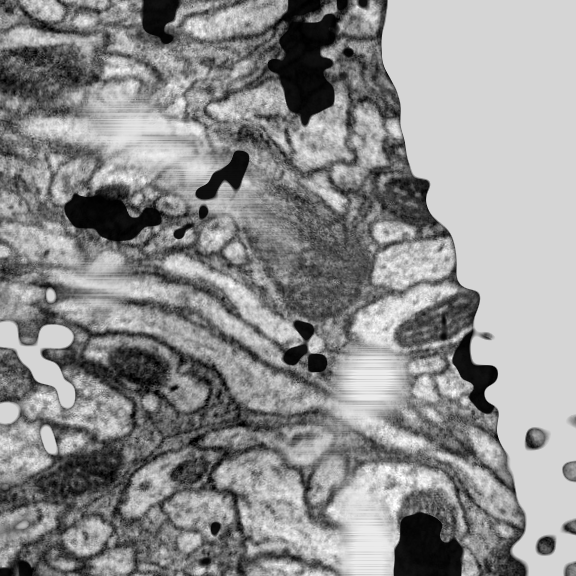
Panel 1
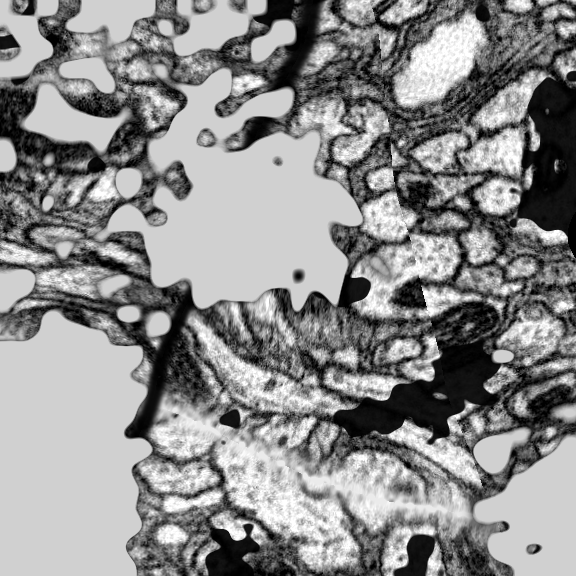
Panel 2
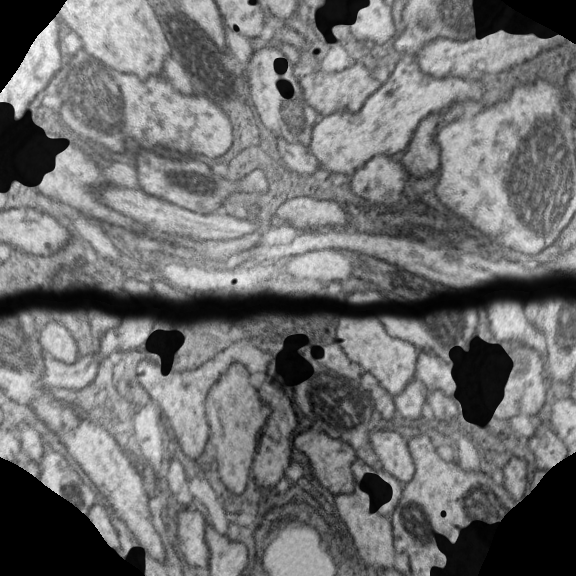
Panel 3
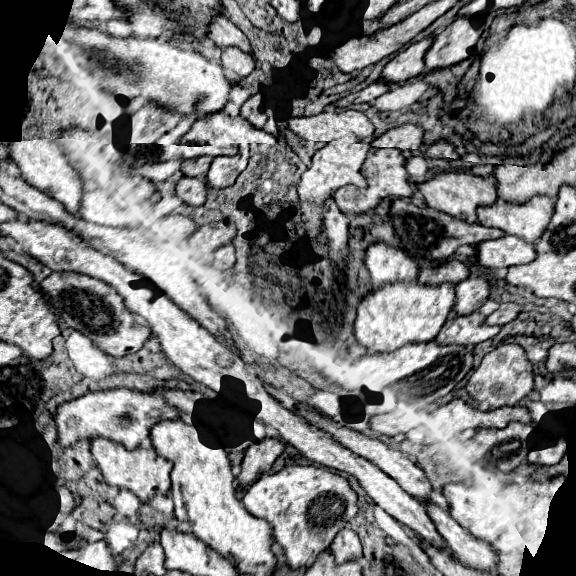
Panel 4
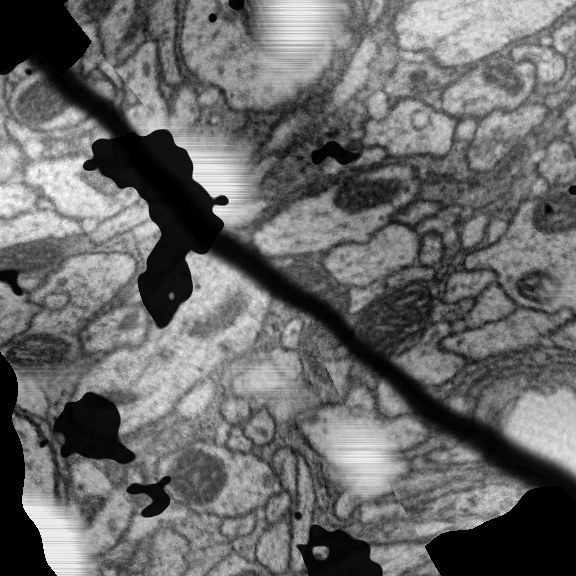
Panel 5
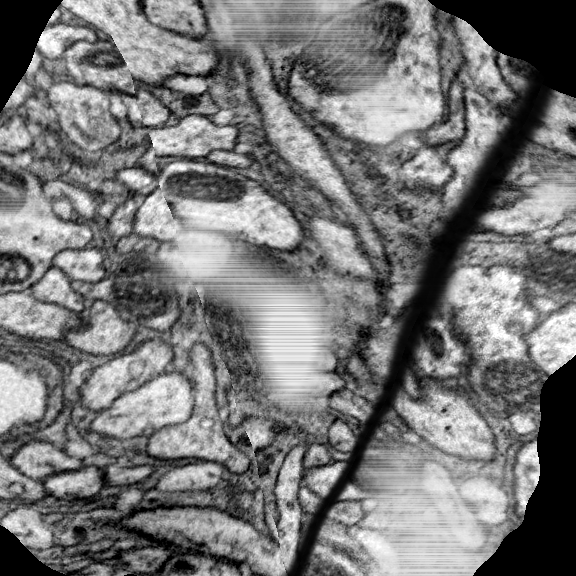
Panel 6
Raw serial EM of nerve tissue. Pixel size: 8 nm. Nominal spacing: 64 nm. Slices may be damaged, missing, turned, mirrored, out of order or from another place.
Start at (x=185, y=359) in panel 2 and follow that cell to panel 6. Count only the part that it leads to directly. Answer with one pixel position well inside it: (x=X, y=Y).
(x=437, y=354)

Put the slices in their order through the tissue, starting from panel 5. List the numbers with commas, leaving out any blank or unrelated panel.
5, 6, 3, 1, 4, 2

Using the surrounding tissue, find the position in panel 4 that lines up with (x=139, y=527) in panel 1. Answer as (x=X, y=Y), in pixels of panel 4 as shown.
(x=66, y=473)

